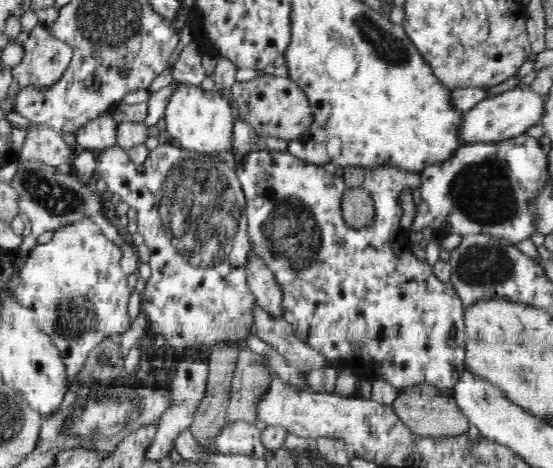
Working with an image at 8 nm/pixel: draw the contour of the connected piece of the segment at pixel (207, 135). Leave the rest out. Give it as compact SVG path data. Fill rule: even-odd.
M179 84L165 112L166 131L172 137L173 144L183 149L214 156L230 153L235 150L235 118L232 116L231 107L230 101L215 90Z

